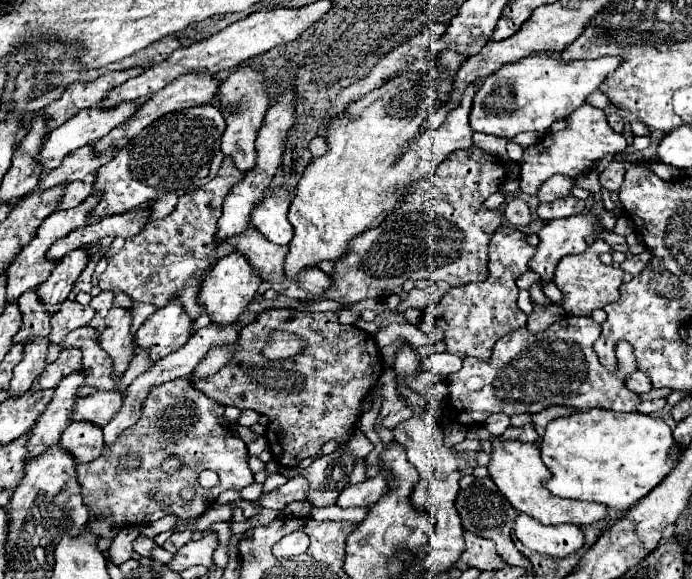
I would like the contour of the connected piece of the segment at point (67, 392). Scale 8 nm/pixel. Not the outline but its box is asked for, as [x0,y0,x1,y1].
[28,372,84,460]

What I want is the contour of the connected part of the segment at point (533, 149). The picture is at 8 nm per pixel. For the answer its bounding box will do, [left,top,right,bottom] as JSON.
[520,104,628,194]

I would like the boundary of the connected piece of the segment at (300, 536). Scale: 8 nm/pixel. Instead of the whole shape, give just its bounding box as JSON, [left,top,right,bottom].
[274,530,308,558]

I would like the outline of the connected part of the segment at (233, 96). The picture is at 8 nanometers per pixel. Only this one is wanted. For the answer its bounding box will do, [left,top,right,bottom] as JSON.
[220,68,268,172]

